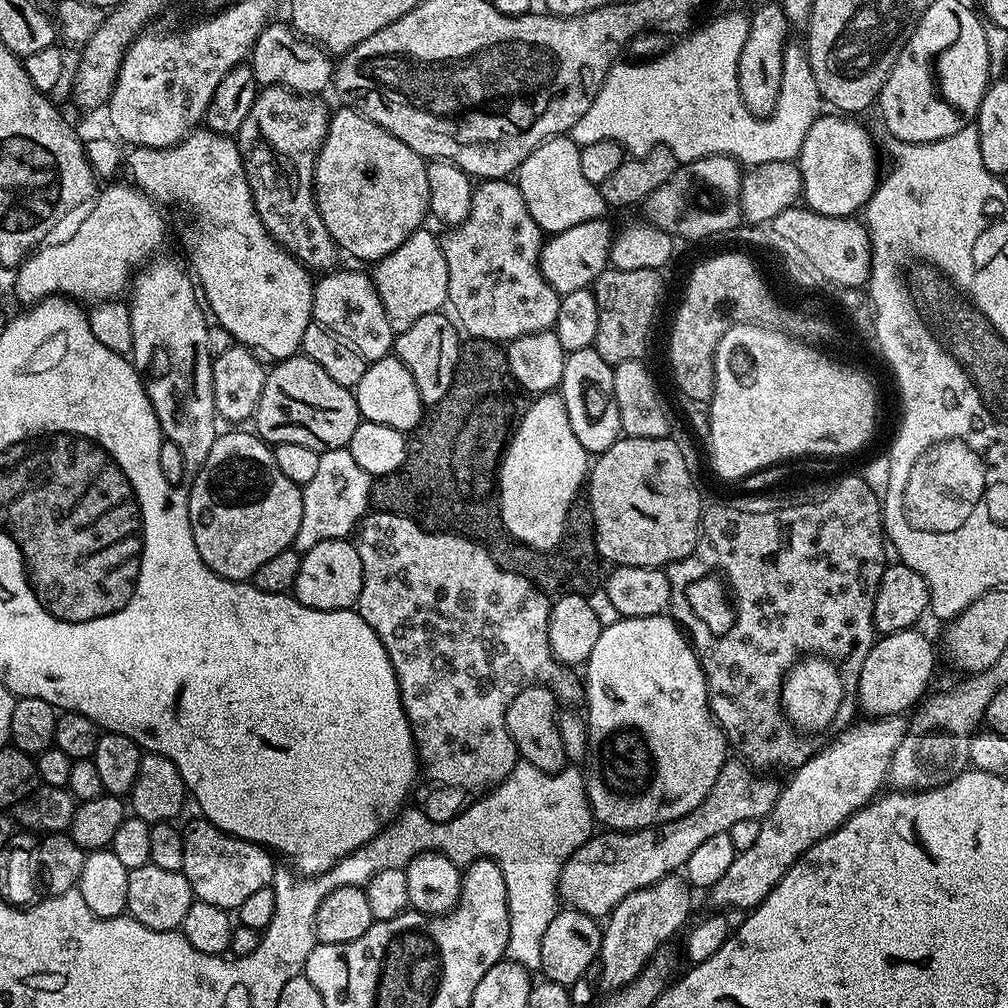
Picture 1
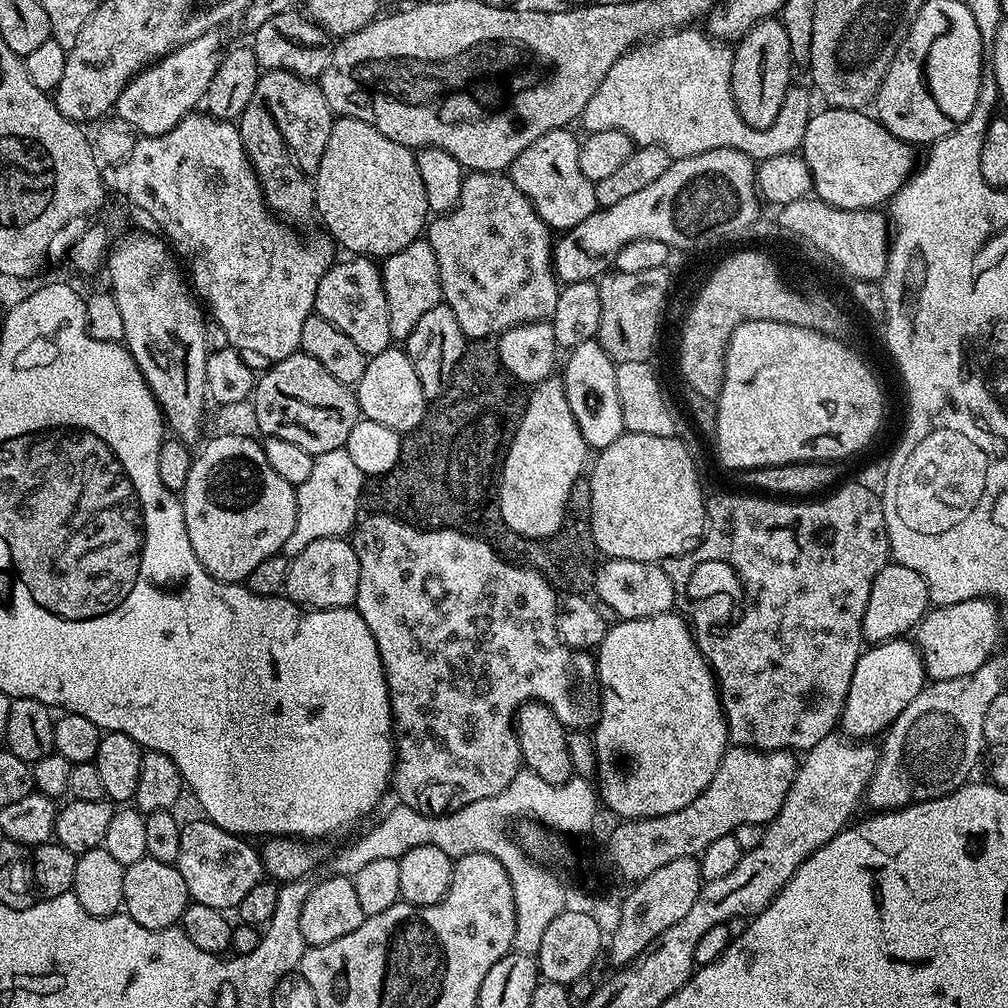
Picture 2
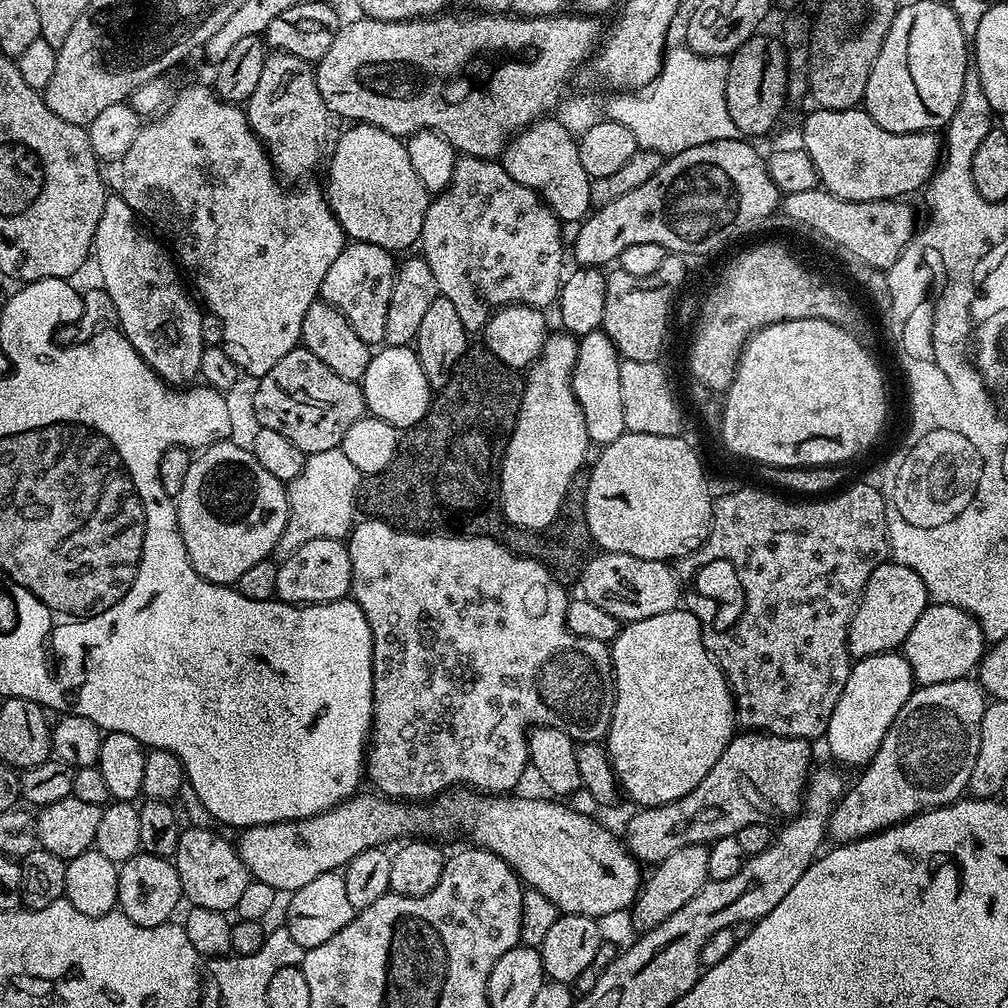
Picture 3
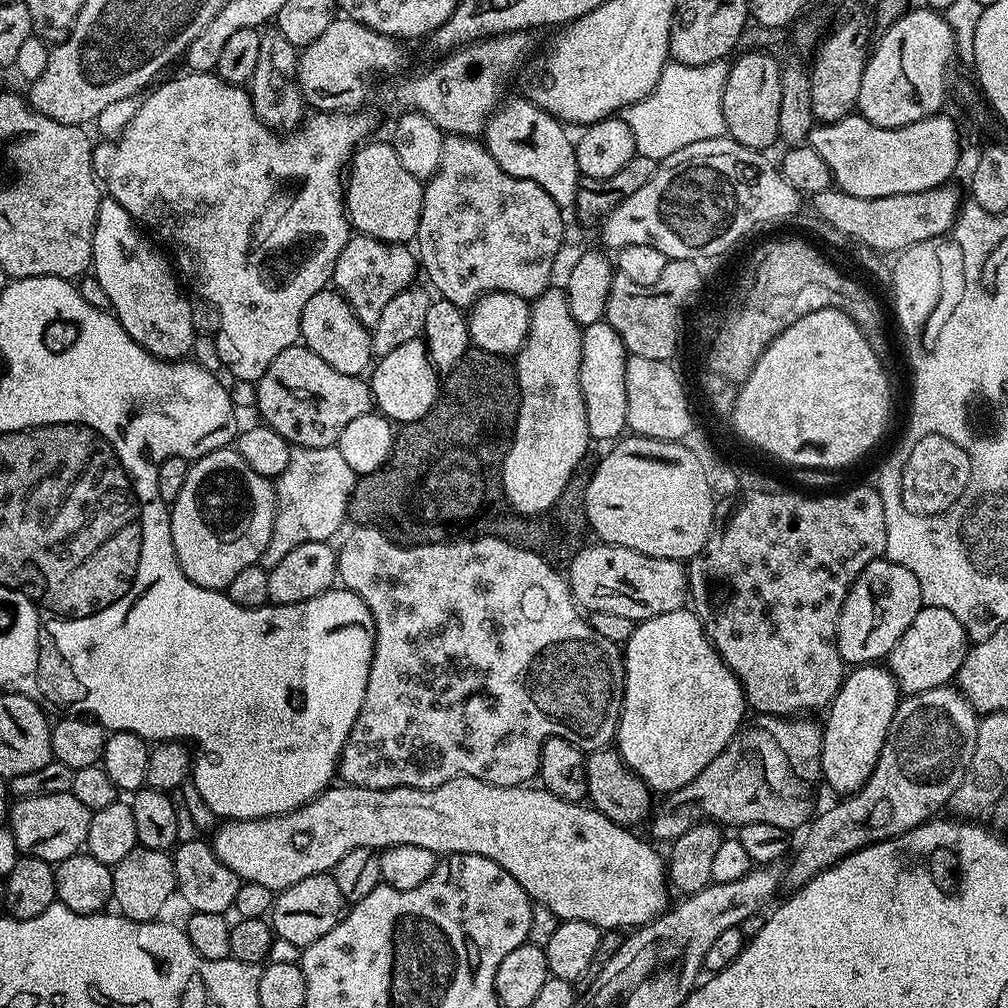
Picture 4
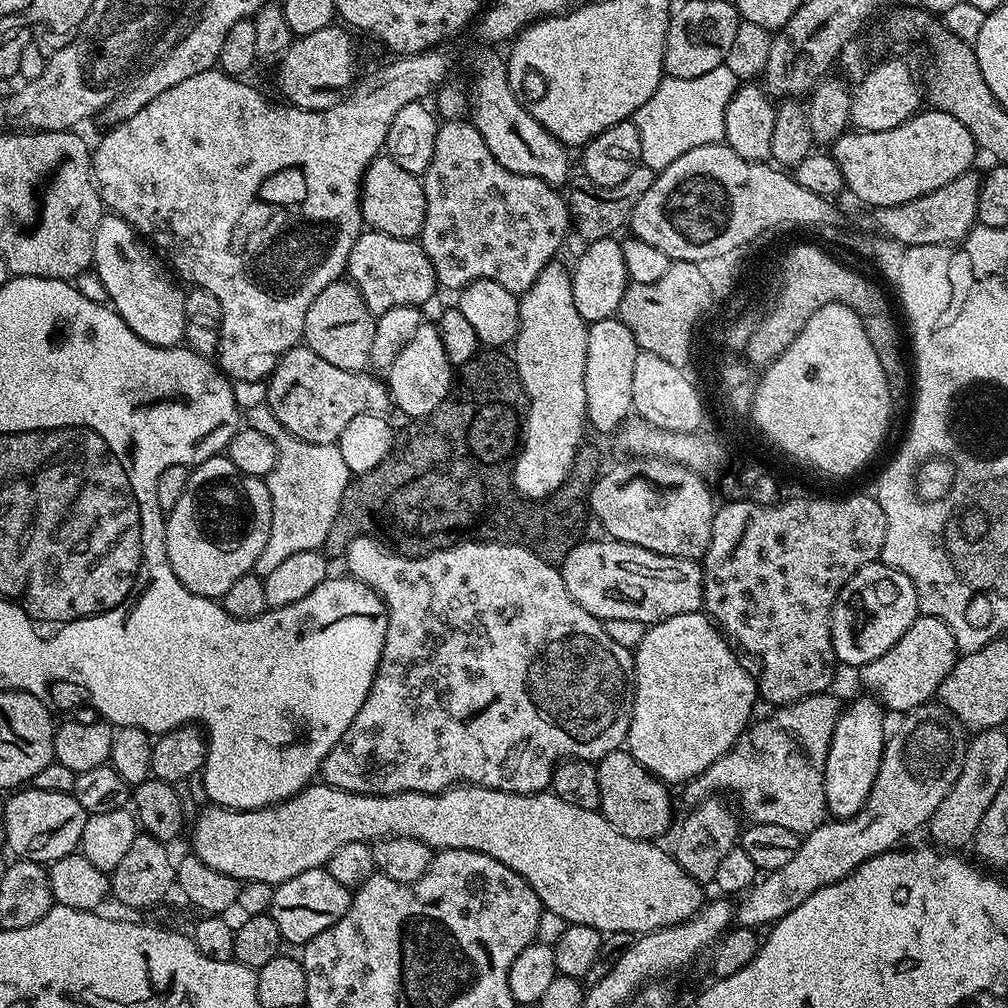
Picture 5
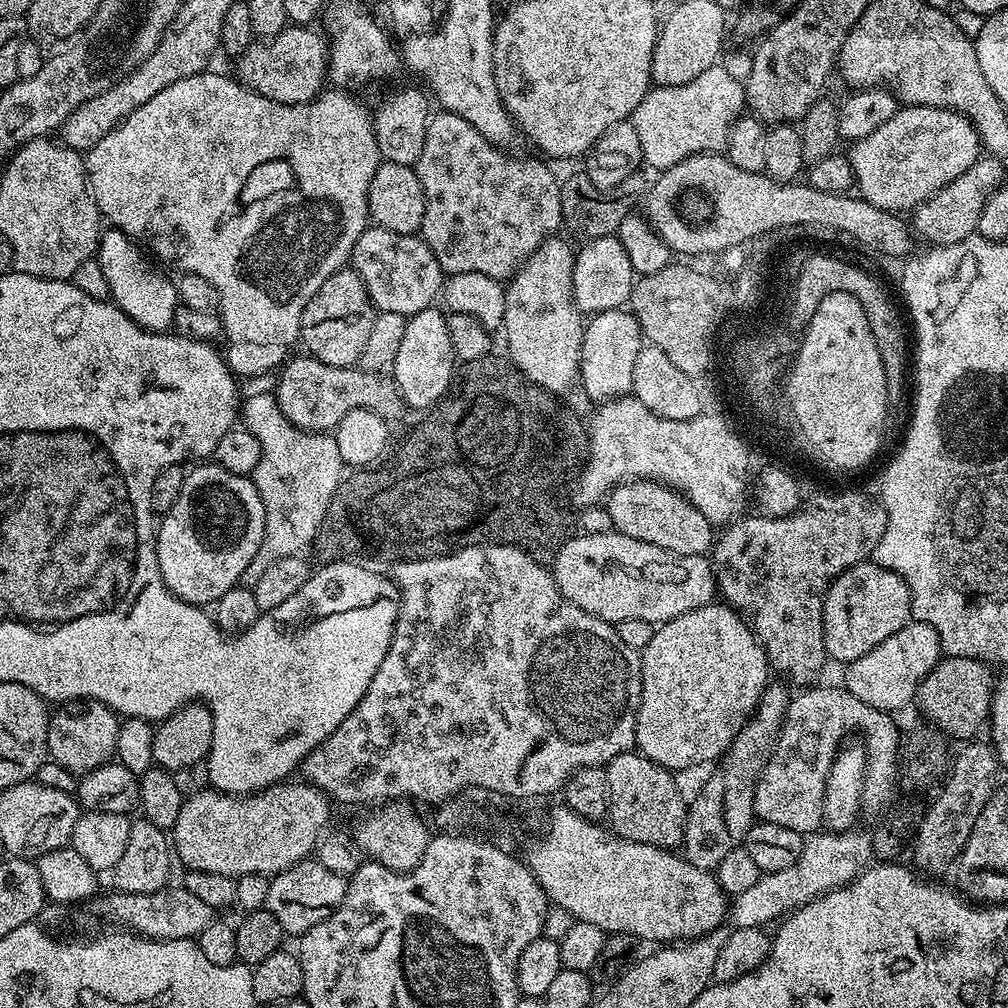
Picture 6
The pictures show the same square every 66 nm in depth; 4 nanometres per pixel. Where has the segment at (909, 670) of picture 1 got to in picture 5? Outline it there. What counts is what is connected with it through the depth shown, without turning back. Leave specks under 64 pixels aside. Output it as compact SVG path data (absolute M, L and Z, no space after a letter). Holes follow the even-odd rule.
M863 694L840 715L830 738L830 750L824 767L824 803L833 817L855 816L862 808L874 778L878 778L878 766L884 753L884 716L879 700ZM881 712L881 713L880 713ZM884 715L884 716L883 716Z

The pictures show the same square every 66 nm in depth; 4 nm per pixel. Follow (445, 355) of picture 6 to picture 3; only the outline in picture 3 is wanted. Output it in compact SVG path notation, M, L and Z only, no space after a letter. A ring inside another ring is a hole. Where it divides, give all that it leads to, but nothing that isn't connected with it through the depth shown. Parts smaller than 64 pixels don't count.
M389 344L373 351L372 361L366 366L362 387L365 409L397 430L413 428L434 403L434 390L428 384L422 362L418 362L416 349L406 344Z

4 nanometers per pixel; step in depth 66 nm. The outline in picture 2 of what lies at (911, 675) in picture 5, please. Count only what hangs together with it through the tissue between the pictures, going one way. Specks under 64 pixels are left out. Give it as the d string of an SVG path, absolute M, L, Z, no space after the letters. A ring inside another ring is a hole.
M988 598L954 602L925 612L914 632L914 643L920 650L925 677L933 681L972 676L974 670L992 659L997 651L1000 623L1002 617L997 605Z

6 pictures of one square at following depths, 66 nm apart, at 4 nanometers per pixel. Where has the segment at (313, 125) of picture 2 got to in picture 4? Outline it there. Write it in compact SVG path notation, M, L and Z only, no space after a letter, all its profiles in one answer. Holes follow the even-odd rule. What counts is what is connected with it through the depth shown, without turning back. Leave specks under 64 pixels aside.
M268 26L260 32L258 63L254 65L254 74L250 81L250 95L258 118L270 129L292 130L305 119L304 96L296 84L297 59L297 45L292 44L290 38L286 38L286 34L282 34L282 30Z

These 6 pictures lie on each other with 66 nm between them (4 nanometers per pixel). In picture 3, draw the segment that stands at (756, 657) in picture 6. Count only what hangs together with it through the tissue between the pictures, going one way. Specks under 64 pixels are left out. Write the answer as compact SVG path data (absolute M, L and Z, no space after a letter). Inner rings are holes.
M687 610L654 614L654 618L625 623L610 647L616 701L606 747L619 789L640 808L666 806L690 794L690 790L710 774L714 762L722 758L722 750L726 750L737 731L736 703L732 701L728 679L702 642L698 618Z

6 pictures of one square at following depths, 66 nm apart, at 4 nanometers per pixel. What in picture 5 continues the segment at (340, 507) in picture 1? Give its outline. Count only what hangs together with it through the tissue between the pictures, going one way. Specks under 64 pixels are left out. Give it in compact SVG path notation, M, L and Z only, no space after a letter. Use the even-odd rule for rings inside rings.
M267 403L247 409L246 424L269 436L276 447L276 465L266 477L272 507L270 534L266 546L262 546L262 554L258 554L258 562L252 567L252 572L262 578L275 570L282 558L290 558L290 554L323 549L350 473L336 444L315 444L294 438L276 421Z

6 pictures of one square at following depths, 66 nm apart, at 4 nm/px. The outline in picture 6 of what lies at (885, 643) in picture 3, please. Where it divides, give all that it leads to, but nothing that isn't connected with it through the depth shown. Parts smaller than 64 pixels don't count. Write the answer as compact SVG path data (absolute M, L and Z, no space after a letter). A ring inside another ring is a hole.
M875 562L855 564L850 570L837 576L824 595L824 651L829 657L841 660L841 665L848 665L852 660L862 658L862 654L870 654L878 642L886 642L890 634L898 634L902 626L912 620L912 599L906 582L889 568Z

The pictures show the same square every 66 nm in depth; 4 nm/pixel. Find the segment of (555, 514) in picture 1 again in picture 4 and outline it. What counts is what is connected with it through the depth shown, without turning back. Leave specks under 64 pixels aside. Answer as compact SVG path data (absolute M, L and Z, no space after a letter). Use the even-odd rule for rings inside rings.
M550 286L531 301L528 337L514 357L520 409L512 442L504 455L502 482L509 505L527 518L539 517L557 507L556 499L569 491L568 483L590 445L586 406L580 389L584 333L570 314L565 289L556 287Z

